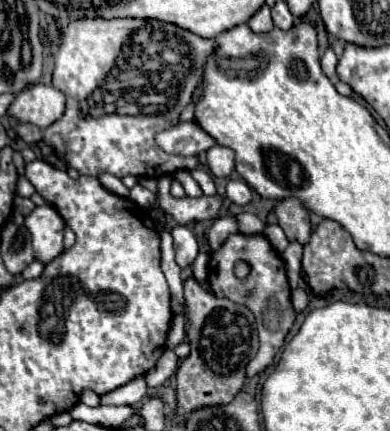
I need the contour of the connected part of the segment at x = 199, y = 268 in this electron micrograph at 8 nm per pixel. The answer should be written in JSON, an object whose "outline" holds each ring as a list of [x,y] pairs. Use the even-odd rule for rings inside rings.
{"outline":[[[200,252],[198,258],[192,264],[192,272],[194,272],[194,280],[200,280],[200,284],[206,284],[206,262],[208,262],[208,254]]]}

